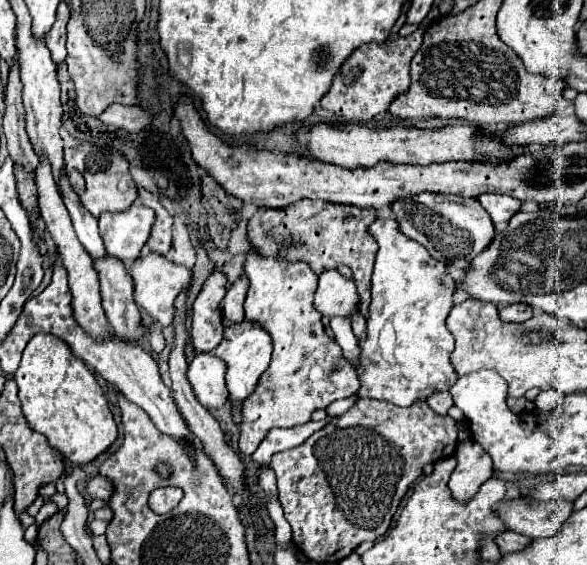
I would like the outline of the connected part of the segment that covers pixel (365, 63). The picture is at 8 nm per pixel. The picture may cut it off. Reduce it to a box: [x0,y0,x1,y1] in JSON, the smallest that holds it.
[322,23,426,123]

